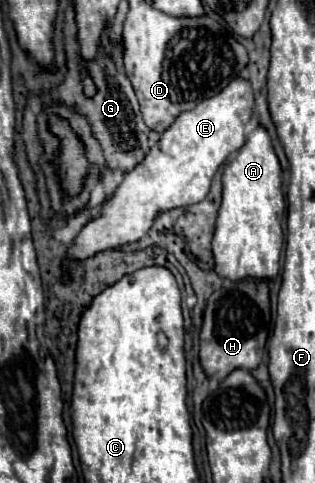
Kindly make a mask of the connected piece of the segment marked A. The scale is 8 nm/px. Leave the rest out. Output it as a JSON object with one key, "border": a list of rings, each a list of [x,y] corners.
{"border":[[[258,125],[246,137],[246,145],[232,157],[222,173],[222,205],[218,209],[212,253],[216,273],[230,281],[244,277],[276,277],[280,247],[284,243],[282,218],[286,200],[282,193],[282,167],[268,131]]]}

